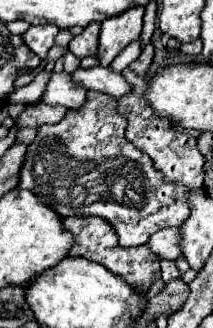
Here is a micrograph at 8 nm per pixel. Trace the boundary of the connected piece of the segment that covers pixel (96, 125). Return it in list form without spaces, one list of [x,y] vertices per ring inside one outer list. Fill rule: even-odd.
[[[89,90],[81,108],[67,110],[57,124],[37,128],[37,138],[27,146],[25,164],[19,172],[21,188],[31,190],[61,218],[105,218],[113,226],[119,246],[125,248],[145,244],[161,228],[179,226],[189,216],[185,186],[181,182],[163,182],[163,174],[155,170],[147,154],[143,154],[143,166],[133,166],[139,152],[125,140],[125,128],[127,122],[117,112],[117,100]],[[77,162],[95,162],[99,166],[77,166]]]

